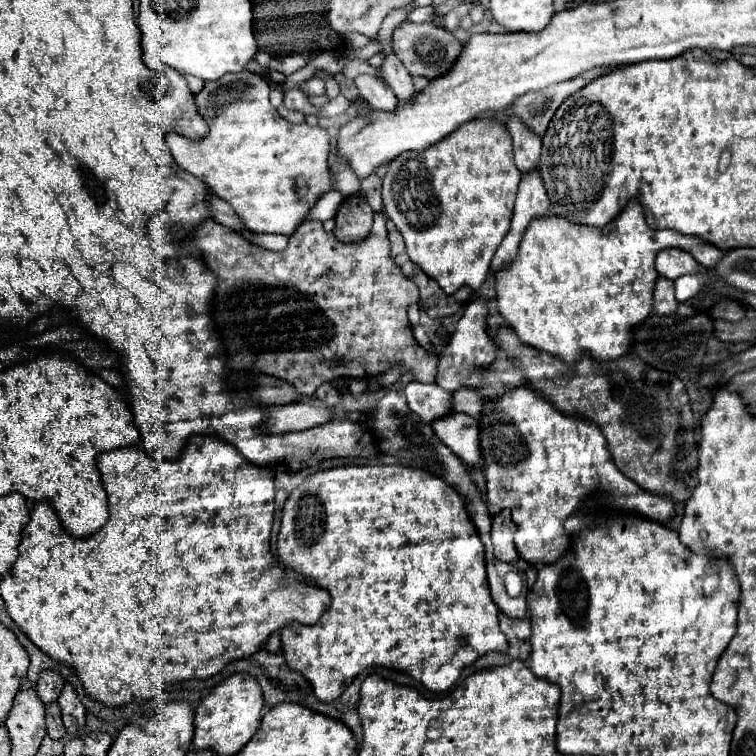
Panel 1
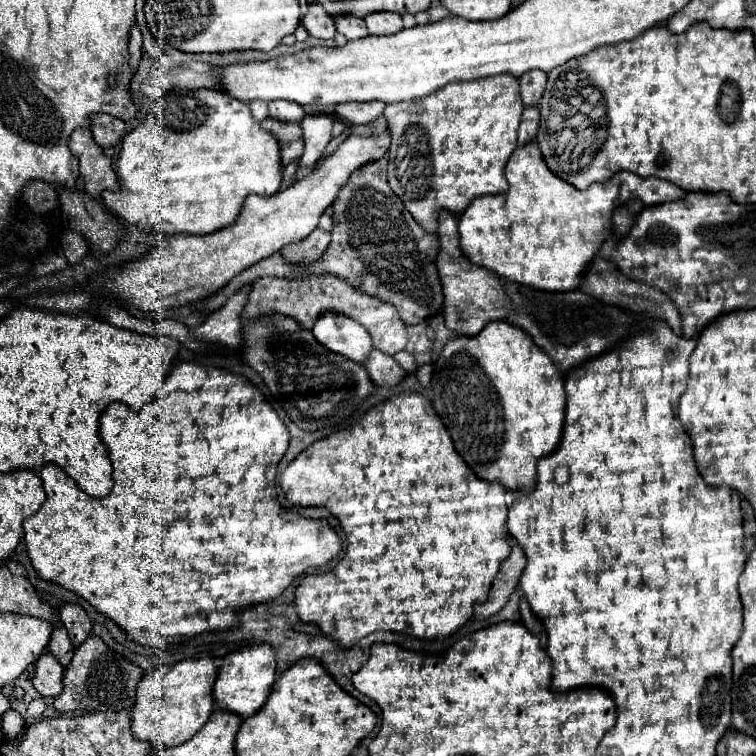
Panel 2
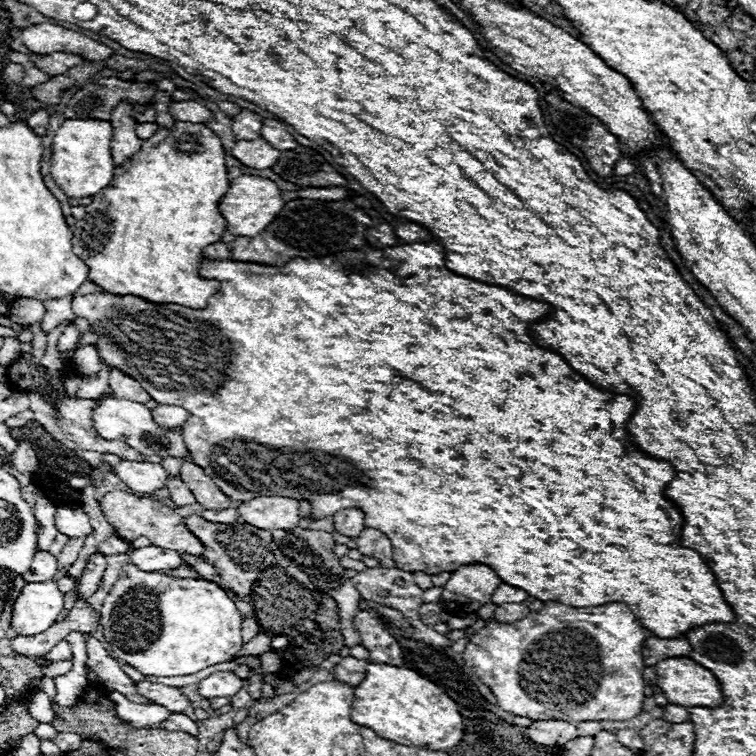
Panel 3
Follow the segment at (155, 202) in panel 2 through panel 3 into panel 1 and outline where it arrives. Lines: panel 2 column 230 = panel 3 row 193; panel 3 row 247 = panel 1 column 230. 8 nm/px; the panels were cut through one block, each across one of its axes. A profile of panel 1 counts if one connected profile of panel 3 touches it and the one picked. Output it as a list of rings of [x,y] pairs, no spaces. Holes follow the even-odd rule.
[[[248,70],[238,74],[226,74],[216,82],[206,82],[204,88],[194,94],[194,100],[198,114],[208,124],[208,134],[198,140],[170,134],[166,136],[166,142],[176,164],[198,180],[202,180],[208,190],[212,190],[218,198],[226,200],[250,232],[290,236],[298,228],[306,212],[316,204],[316,200],[328,190],[332,190],[328,168],[330,140],[328,132],[320,126],[290,124],[280,118],[280,114],[270,106],[268,92],[270,88],[264,78]]]

